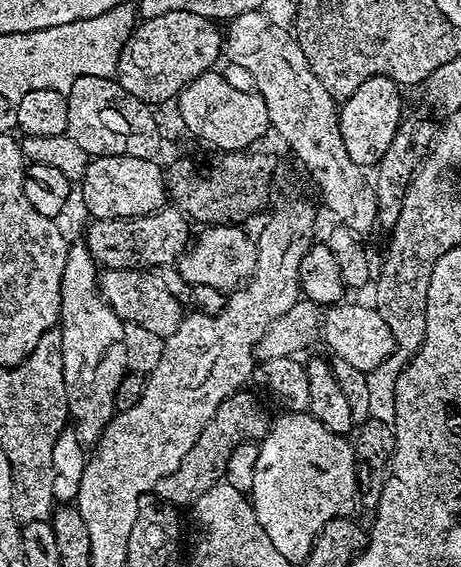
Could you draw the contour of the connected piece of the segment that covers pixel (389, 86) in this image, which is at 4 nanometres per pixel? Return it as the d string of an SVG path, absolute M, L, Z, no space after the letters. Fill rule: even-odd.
M390 76L367 78L351 98L347 98L339 108L339 133L347 146L348 157L361 169L369 170L377 166L387 148L391 146L401 124L401 92L402 85L397 84ZM371 167L371 168L369 168Z

